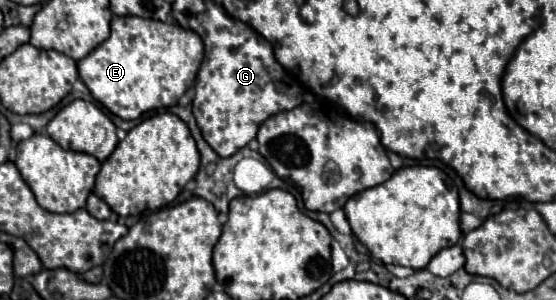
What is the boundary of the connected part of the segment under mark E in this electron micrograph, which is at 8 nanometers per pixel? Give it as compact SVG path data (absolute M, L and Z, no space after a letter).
M115 16L111 20L109 38L103 44L99 44L95 52L89 52L83 60L79 60L77 68L79 68L81 80L91 90L93 98L99 104L103 104L111 114L123 120L137 120L149 110L175 106L179 98L185 94L185 90L193 86L201 62L203 62L203 42L197 32L185 30L177 24L165 24L159 20L151 20L151 18Z

